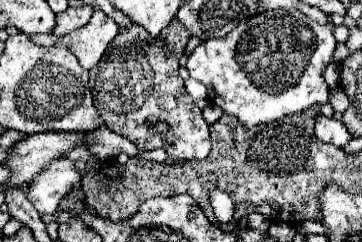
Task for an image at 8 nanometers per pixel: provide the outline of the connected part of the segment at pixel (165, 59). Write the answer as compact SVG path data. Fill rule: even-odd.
M178 19L168 25L160 37L152 39L152 43L144 42L144 29L138 25L130 25L118 31L118 37L108 45L106 53L102 55L100 63L90 71L90 81L92 81L92 95L94 95L94 105L104 117L104 123L108 129L114 133L120 133L128 141L132 141L138 149L166 149L168 155L176 157L178 161L186 159L206 159L210 153L210 131L208 123L202 117L202 109L192 101L188 91L184 89L184 81L178 75L178 61L186 49L186 43L190 39L190 31L180 25ZM158 121L164 121L170 125L168 133L154 133L152 125Z

